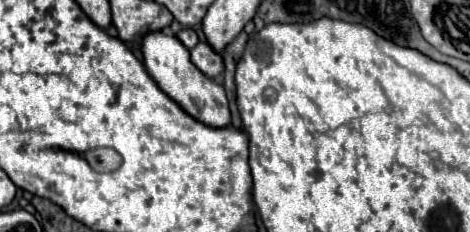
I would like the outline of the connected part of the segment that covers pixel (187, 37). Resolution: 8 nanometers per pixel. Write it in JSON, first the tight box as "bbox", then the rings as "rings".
{"bbox":[177,29,199,49],"rings":[[[181,29],[181,31],[177,33],[177,37],[181,39],[181,43],[183,43],[187,49],[193,49],[193,47],[199,43],[199,37],[197,37],[197,33],[195,33],[193,29]]]}

